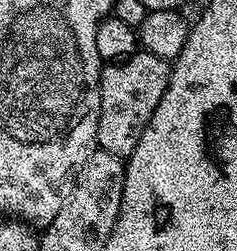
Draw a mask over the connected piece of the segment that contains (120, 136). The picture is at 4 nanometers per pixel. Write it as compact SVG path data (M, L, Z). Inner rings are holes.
M145 50L135 52L127 60L110 62L103 67L98 119L98 148L101 151L128 158L132 150L136 150L136 142L140 142L144 126L148 126L156 106L160 106L160 98L164 98L170 70L168 61Z

